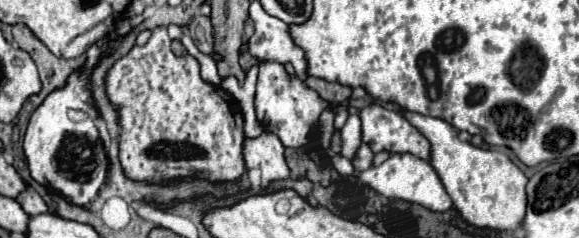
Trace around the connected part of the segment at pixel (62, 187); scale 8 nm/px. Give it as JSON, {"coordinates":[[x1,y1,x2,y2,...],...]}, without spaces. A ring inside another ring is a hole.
{"coordinates":[[85,66,81,72,69,76,65,88,59,88,47,96,47,100,33,112,29,120,23,144,31,176,51,192,61,194,67,202,77,206,87,206,107,178,107,154,93,122,97,110,87,104,87,98,91,98,89,74,91,70],[69,110,81,110,89,118,75,122,69,118]]}

